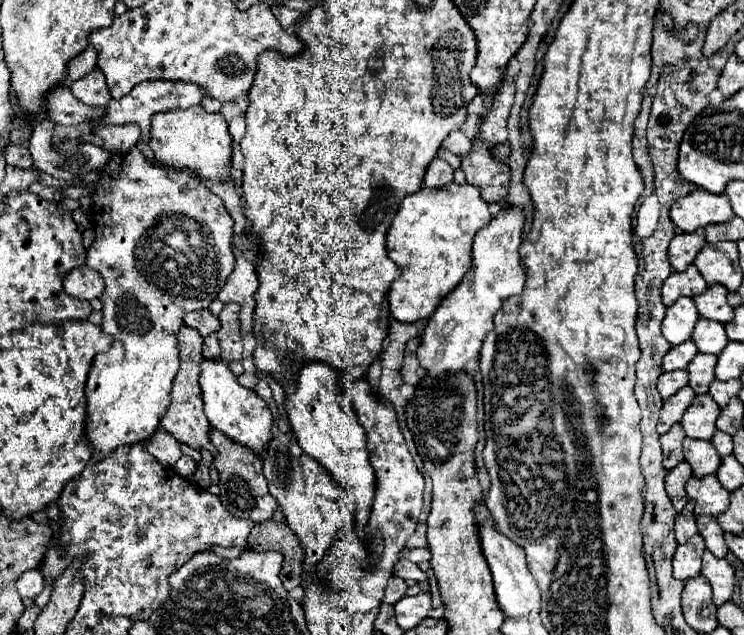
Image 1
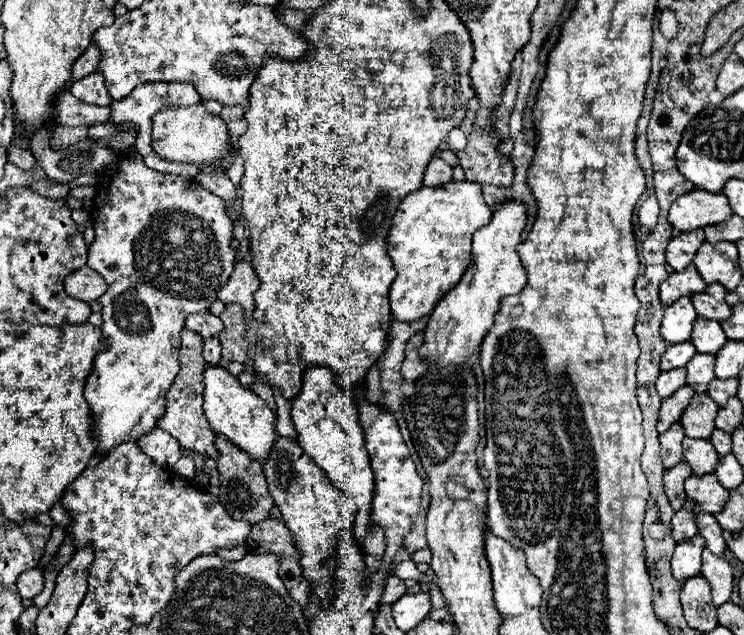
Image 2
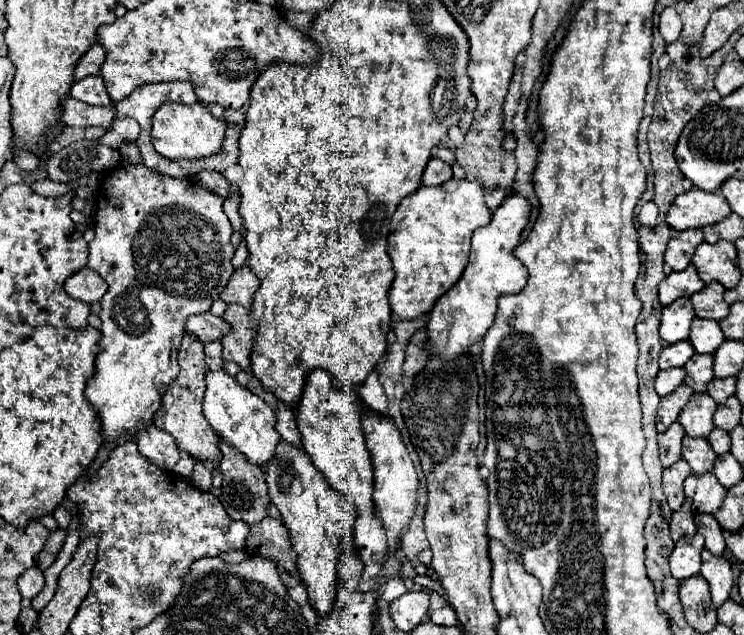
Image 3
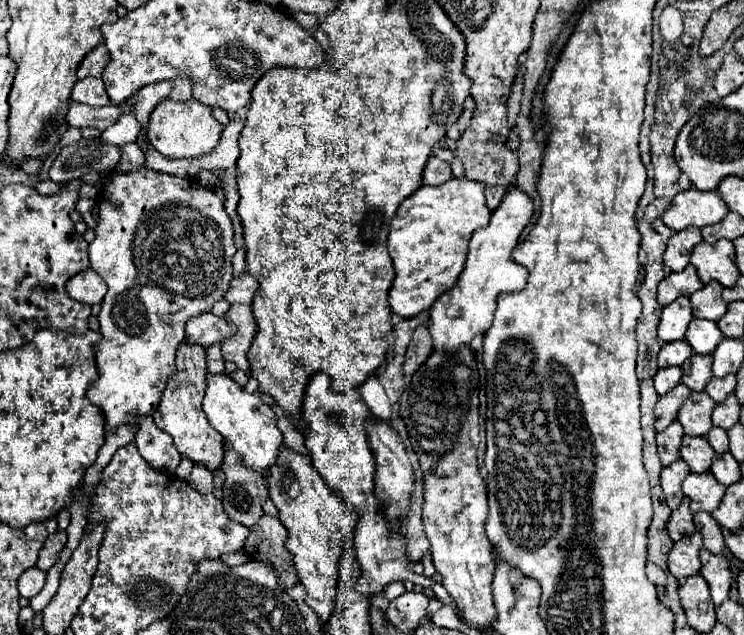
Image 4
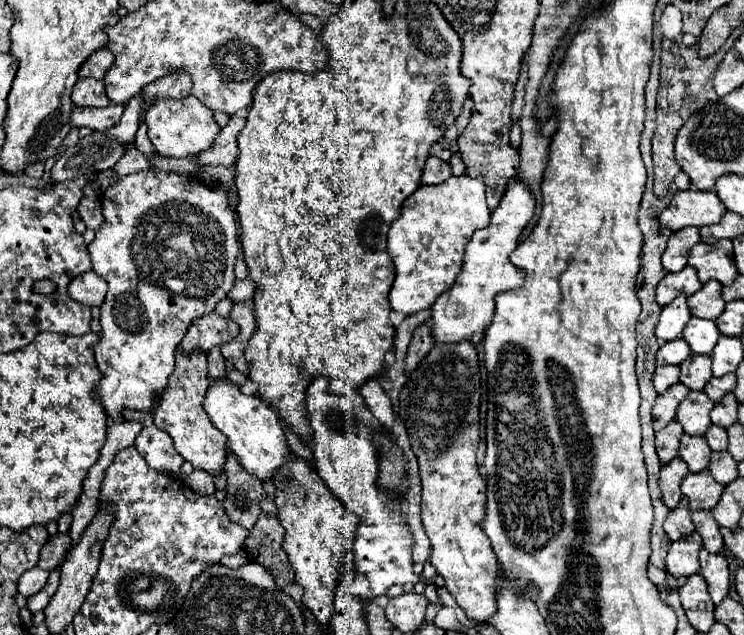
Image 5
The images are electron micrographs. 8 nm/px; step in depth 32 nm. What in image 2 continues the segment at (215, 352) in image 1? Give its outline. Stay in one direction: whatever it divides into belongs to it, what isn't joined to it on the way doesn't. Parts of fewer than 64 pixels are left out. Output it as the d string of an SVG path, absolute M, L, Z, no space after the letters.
M210 338L204 342L204 360L208 366L218 366L222 364L222 356L220 356L220 340L218 338Z

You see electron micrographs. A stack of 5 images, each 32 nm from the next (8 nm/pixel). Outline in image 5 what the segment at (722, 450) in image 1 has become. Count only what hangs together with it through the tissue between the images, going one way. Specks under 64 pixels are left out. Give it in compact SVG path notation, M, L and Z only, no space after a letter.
M712 424L708 428L708 432L704 434L704 438L712 450L726 450L728 448L728 436L726 436L724 428L718 428Z

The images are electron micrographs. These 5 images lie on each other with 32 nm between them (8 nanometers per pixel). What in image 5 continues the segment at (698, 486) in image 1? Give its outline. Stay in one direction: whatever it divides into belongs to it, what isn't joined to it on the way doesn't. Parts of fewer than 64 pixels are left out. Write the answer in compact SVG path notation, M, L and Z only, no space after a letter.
M704 470L704 472L688 474L682 480L680 490L688 498L690 510L694 512L694 510L712 510L718 504L724 486L716 484L716 480L712 480L712 474Z

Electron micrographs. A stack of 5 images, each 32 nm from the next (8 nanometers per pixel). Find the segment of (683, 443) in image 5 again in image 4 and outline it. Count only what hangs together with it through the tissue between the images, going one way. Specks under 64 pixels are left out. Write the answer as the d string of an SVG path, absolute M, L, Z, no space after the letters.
M684 436L682 438L682 448L680 448L680 458L688 462L692 472L700 474L700 472L706 472L710 468L714 452L712 452L712 446L708 446L706 438Z

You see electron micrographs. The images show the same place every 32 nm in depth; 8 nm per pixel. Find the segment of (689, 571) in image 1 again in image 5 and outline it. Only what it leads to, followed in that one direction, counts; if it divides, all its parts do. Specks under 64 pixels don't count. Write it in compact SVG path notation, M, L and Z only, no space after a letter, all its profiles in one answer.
M692 532L670 544L666 556L666 572L674 578L692 576L698 572L698 550L702 548L702 538L698 532Z

